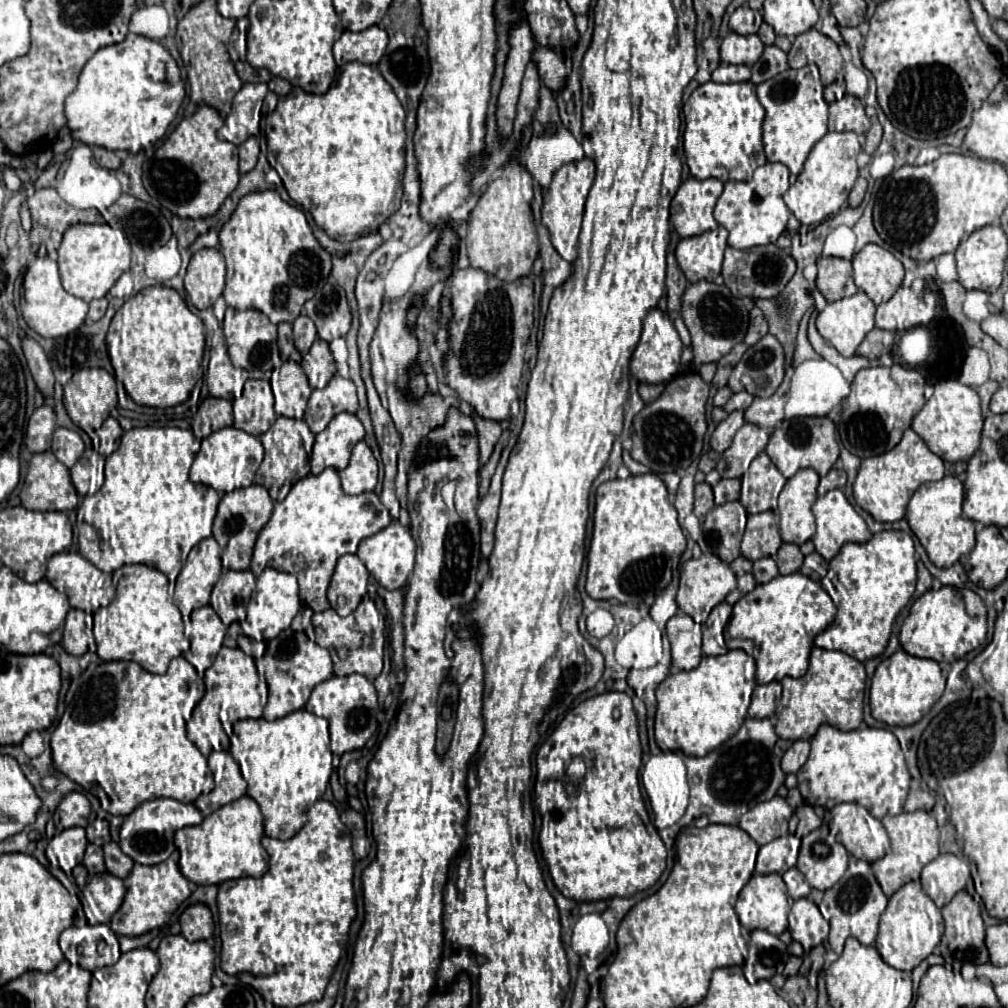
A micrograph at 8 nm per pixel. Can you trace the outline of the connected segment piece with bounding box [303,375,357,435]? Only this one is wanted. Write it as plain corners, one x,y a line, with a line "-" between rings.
335,375
325,389
315,389
311,393
303,419
309,425
309,429
317,435
341,411
347,413
357,411
357,393
351,379
343,379

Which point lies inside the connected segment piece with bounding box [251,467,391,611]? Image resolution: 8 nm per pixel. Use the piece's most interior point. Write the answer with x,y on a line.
315,524

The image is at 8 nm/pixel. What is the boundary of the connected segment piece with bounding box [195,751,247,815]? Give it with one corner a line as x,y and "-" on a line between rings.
229,751
212,752
207,757
207,761
210,770
215,775
215,789
209,795
201,795
195,801
195,807
203,815
209,815
217,811
219,807
231,801
237,801
247,791
247,783
241,775
241,769

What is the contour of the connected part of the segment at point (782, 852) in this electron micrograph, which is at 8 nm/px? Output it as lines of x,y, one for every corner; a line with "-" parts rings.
794,834
773,839
771,843
759,847
755,872
759,875
767,873
783,874
796,866
801,840

